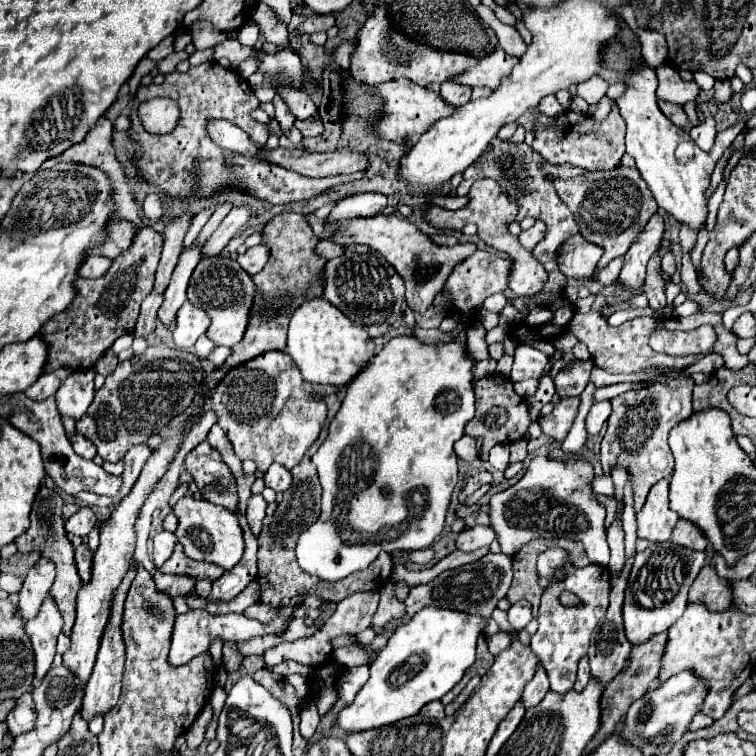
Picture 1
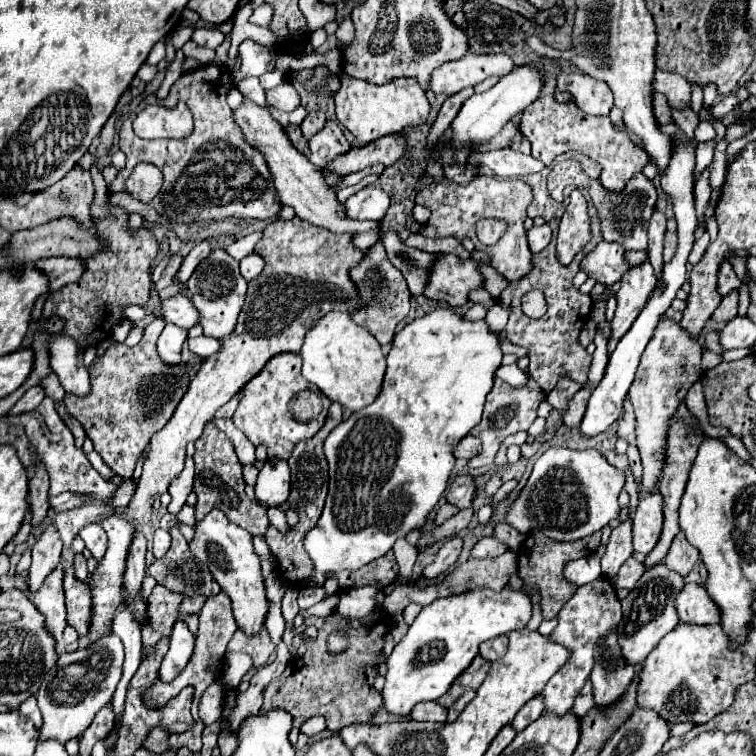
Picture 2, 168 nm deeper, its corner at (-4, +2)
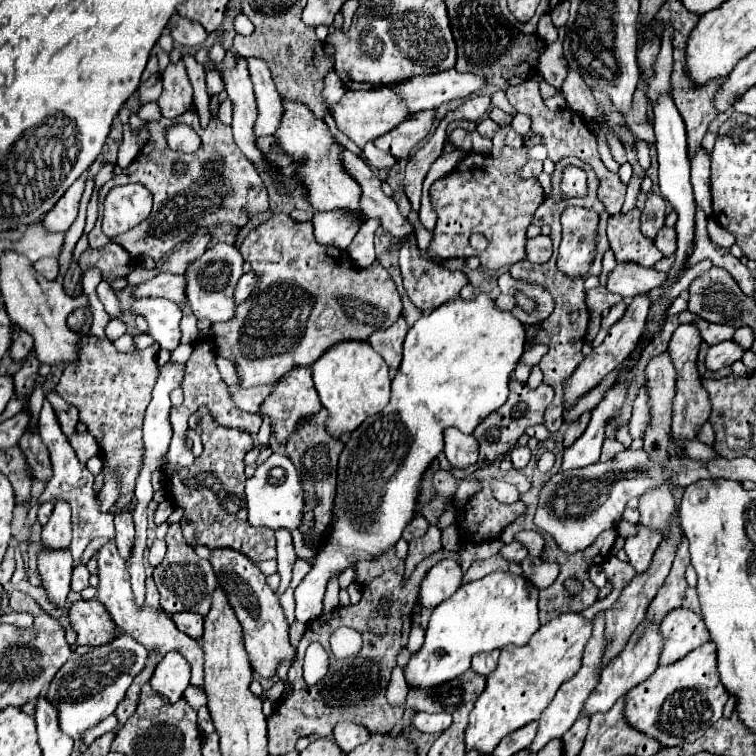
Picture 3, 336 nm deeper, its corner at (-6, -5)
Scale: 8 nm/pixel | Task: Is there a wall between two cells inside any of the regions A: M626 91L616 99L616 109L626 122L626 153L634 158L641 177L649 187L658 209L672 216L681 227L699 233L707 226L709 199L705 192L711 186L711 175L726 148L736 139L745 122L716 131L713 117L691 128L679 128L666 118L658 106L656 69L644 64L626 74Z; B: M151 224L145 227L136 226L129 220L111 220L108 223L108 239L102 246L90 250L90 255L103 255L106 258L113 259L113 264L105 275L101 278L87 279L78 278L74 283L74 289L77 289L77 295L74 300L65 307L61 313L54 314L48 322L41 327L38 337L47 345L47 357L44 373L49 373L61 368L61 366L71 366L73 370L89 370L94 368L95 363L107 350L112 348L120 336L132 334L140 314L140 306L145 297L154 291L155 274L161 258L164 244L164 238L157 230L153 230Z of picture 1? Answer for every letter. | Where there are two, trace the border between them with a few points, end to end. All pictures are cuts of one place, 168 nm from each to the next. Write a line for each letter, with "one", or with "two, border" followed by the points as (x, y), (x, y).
A: two, border (687, 128), (687, 133), (694, 143), (705, 151), (713, 144), (717, 132)
B: two, border (139, 228), (133, 236), (129, 247), (113, 259)

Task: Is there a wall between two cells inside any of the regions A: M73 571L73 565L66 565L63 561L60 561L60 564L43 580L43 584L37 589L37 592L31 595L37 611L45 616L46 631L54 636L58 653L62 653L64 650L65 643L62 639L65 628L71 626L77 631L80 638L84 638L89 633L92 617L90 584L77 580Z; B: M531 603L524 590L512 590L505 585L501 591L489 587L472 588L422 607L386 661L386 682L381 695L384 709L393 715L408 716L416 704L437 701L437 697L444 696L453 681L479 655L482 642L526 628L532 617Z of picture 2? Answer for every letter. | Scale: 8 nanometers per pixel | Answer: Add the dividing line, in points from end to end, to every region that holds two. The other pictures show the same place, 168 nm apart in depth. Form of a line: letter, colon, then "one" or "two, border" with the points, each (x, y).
A: two, border (67, 565), (63, 570), (63, 595), (65, 599), (65, 621), (68, 625)
B: one

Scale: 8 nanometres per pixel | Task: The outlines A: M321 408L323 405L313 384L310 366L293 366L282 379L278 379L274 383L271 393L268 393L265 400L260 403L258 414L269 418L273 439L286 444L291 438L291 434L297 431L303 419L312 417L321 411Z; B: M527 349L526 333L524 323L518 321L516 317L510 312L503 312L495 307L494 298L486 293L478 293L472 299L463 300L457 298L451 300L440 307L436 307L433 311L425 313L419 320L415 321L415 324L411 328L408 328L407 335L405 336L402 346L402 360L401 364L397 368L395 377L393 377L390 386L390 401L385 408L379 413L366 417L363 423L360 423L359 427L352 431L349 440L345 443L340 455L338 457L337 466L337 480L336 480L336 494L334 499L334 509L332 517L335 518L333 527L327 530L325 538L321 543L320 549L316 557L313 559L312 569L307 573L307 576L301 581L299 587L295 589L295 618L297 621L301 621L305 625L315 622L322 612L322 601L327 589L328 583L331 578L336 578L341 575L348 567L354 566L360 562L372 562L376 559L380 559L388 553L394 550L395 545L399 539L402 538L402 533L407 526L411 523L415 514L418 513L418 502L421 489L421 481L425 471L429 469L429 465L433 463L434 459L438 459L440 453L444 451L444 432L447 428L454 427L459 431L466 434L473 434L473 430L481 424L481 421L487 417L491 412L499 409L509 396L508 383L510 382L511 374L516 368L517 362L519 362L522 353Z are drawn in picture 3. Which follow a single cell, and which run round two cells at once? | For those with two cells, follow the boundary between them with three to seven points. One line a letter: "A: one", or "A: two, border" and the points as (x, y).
A: one
B: one

